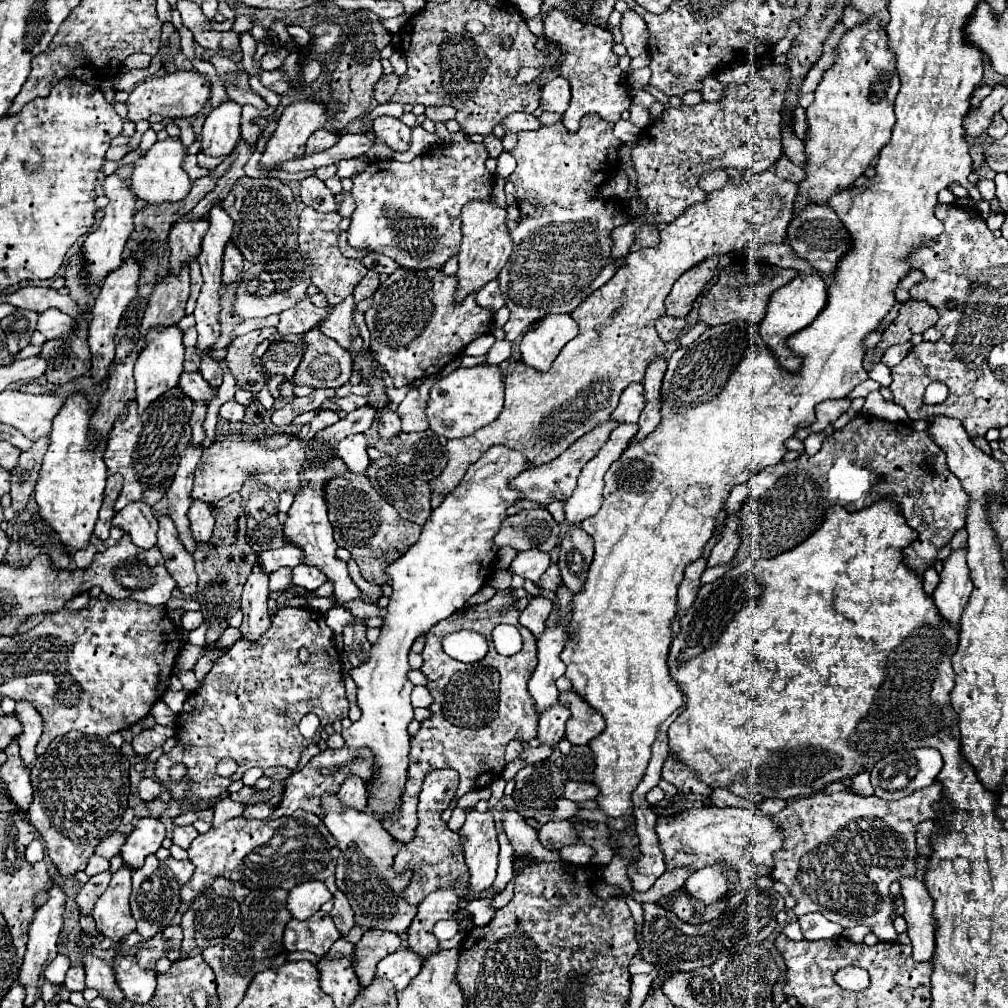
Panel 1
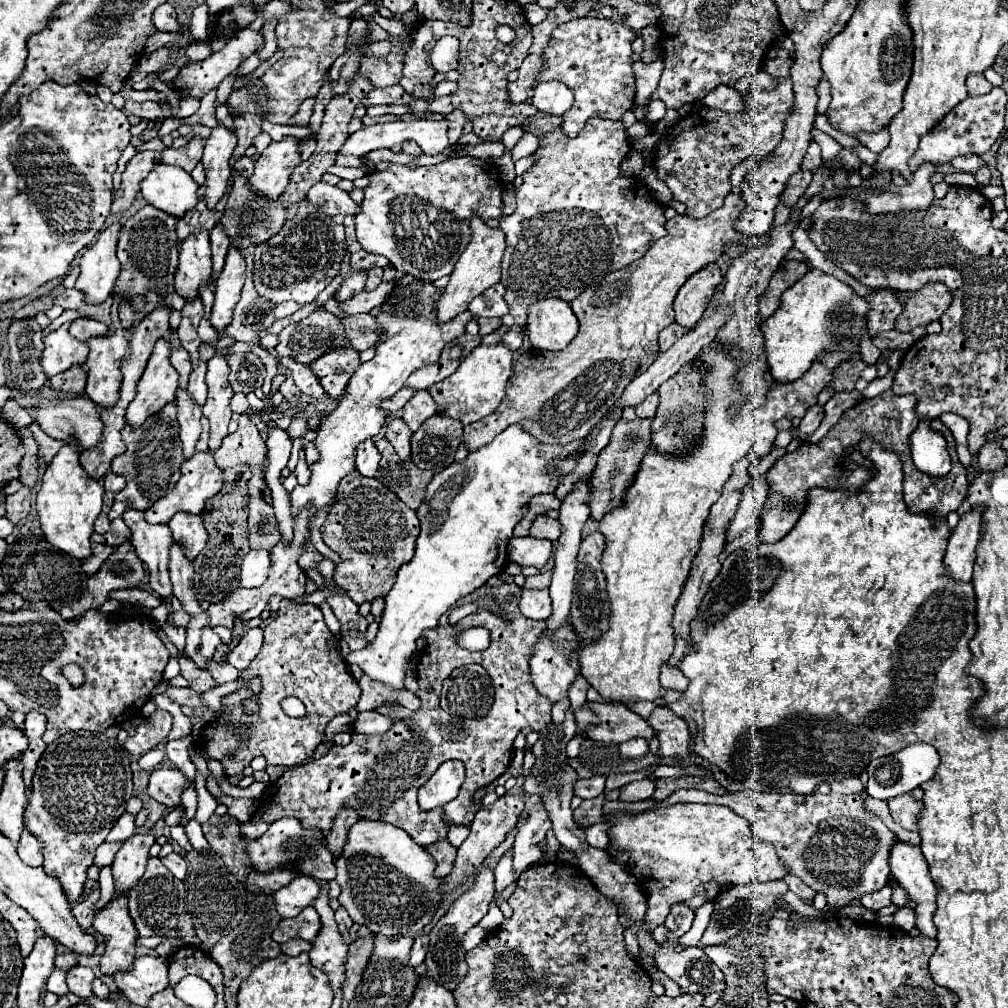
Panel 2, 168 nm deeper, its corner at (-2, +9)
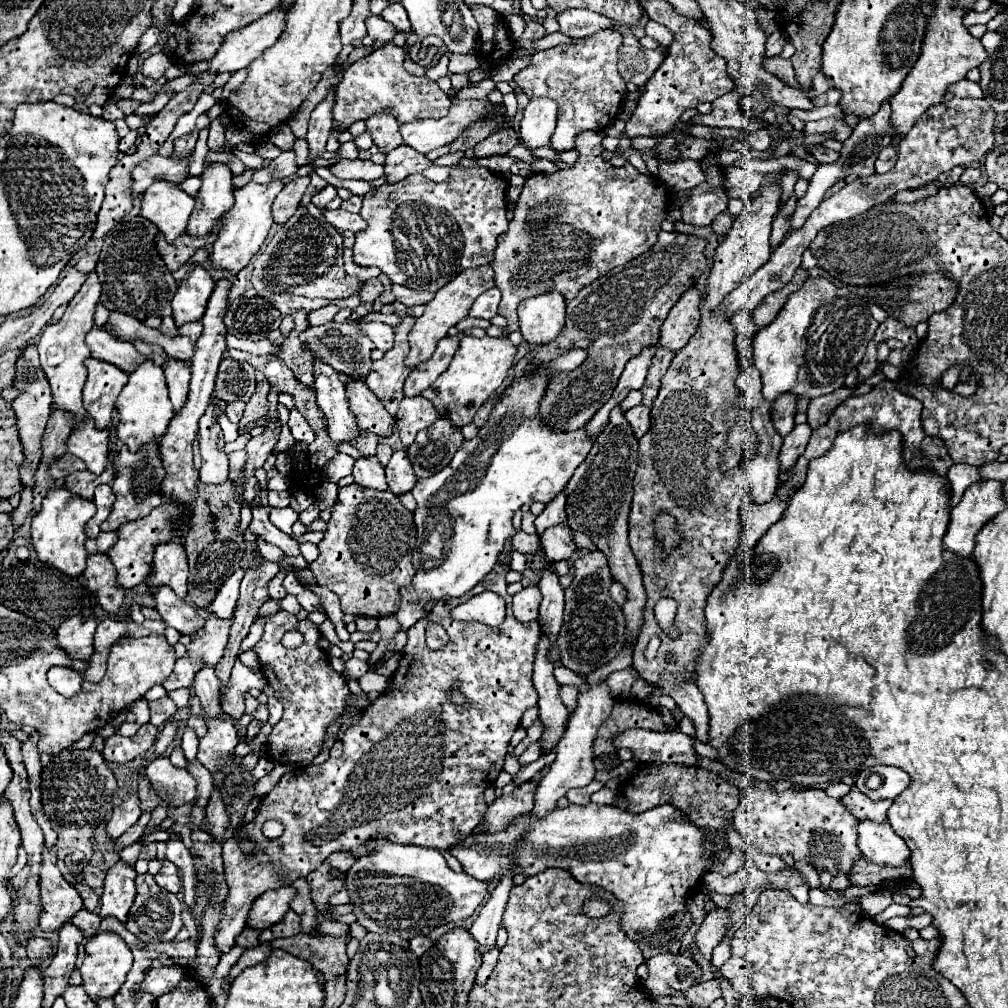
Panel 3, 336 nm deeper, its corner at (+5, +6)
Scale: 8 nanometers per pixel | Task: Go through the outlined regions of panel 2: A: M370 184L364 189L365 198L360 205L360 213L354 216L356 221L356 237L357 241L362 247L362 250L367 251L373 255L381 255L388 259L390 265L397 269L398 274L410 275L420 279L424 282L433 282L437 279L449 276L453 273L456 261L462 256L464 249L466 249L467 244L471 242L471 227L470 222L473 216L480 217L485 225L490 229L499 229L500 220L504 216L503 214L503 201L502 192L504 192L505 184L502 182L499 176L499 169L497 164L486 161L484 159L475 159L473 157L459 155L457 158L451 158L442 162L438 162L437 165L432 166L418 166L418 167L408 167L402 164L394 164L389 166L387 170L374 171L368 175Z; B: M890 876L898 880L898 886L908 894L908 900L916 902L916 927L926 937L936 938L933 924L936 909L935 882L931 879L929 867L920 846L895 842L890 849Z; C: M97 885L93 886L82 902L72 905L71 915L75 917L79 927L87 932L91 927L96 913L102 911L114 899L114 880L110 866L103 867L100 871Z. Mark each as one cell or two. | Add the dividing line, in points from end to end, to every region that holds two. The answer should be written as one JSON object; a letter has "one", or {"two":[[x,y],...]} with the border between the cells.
{"A":"one","B":"one","C":{"two":[[97,884],[99,896],[93,906],[95,914]]}}

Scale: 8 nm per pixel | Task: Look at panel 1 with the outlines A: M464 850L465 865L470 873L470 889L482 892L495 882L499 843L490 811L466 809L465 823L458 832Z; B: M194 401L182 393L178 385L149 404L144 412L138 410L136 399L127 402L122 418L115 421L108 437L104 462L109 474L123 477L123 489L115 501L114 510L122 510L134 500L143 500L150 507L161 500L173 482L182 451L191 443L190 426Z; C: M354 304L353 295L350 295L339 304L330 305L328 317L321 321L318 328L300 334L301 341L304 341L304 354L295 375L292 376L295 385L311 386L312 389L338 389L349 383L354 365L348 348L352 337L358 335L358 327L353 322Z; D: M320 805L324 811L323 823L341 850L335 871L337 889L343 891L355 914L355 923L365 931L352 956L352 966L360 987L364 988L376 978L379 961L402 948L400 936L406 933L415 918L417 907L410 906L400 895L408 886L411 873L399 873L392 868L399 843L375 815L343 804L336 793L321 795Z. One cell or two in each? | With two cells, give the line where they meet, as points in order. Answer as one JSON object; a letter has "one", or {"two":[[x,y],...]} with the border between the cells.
{"A":"one","B":"one","C":{"two":[[317,329],[332,338],[347,350]]},"D":{"two":[[365,931],[370,928],[389,929],[400,935]]}}

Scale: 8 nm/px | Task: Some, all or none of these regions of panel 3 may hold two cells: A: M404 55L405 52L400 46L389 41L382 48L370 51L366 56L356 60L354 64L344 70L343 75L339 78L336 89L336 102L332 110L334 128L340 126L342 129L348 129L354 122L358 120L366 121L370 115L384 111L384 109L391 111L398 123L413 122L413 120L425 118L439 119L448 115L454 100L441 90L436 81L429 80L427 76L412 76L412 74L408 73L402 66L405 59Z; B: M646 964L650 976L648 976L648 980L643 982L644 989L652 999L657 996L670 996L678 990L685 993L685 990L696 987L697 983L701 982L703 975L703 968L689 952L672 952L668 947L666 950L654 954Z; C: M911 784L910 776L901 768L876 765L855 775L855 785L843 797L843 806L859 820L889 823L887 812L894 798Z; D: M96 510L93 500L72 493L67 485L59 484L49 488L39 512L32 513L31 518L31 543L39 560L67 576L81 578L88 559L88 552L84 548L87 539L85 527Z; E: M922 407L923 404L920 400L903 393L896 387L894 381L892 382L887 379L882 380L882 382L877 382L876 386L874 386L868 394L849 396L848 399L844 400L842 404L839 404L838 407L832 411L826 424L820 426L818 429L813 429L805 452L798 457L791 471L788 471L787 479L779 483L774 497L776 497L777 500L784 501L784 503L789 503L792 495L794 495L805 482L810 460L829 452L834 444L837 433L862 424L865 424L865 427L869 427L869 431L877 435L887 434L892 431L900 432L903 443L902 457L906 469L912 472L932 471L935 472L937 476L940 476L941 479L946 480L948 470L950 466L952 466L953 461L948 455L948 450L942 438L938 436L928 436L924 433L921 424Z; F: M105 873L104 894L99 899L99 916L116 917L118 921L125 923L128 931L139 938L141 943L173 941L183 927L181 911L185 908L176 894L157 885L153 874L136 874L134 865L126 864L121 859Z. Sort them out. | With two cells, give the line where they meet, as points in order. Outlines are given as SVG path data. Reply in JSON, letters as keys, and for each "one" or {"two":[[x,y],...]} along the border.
{"A":"one","B":"one","C":{"two":[[854,785],[869,799],[879,800],[888,798],[892,801]]},"D":"one","E":"one","F":{"two":[[138,874],[134,879],[135,896],[127,911],[125,922]]}}

